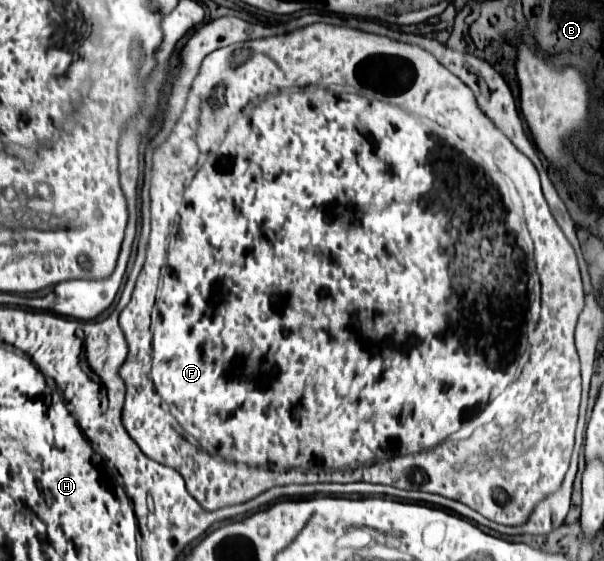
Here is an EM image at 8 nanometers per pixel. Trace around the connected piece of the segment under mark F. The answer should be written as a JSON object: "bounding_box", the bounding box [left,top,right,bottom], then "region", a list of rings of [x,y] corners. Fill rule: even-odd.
{"bounding_box":[120,24,584,526],"region":[[[310,24],[310,26],[304,26],[304,28],[298,28],[298,30],[294,30],[294,32],[290,32],[290,34],[280,34],[280,36],[270,36],[270,38],[256,38],[256,40],[246,40],[246,42],[238,42],[238,44],[232,44],[232,46],[226,46],[226,47],[224,47],[224,48],[220,48],[220,50],[216,50],[216,52],[212,52],[212,54],[208,54],[208,56],[206,56],[206,58],[204,58],[204,62],[202,62],[202,68],[200,68],[200,74],[198,74],[198,78],[196,78],[196,80],[194,80],[194,86],[192,86],[192,88],[191,88],[191,90],[190,90],[190,92],[189,92],[189,95],[188,95],[188,98],[187,98],[187,101],[186,101],[186,105],[185,105],[185,109],[184,109],[184,112],[183,112],[183,114],[182,114],[182,115],[181,115],[181,117],[180,117],[180,120],[178,120],[178,124],[176,124],[176,126],[174,126],[174,130],[172,130],[172,134],[170,134],[170,138],[168,138],[168,140],[166,140],[166,142],[164,142],[164,144],[162,144],[162,146],[158,146],[158,148],[156,148],[156,152],[154,152],[154,166],[152,166],[152,186],[150,186],[150,199],[151,199],[151,206],[150,206],[150,209],[151,209],[151,231],[150,231],[150,236],[149,236],[149,242],[148,242],[148,245],[147,245],[147,250],[146,250],[146,260],[145,260],[145,263],[144,263],[144,268],[142,268],[142,270],[141,270],[141,272],[140,272],[140,274],[139,274],[139,276],[138,276],[138,282],[136,282],[136,284],[135,284],[135,288],[134,288],[134,294],[132,294],[132,300],[130,300],[130,304],[128,304],[128,306],[126,306],[126,308],[124,308],[124,310],[122,310],[122,314],[120,314],[120,326],[122,326],[122,330],[124,330],[124,336],[126,336],[126,340],[128,340],[128,348],[130,348],[130,354],[128,354],[128,360],[126,360],[126,362],[124,362],[124,364],[122,364],[122,368],[120,368],[120,376],[122,376],[122,378],[124,378],[124,382],[126,382],[126,388],[128,388],[128,392],[126,392],[126,404],[124,404],[124,412],[122,412],[122,422],[124,422],[124,428],[126,428],[126,430],[128,430],[128,434],[130,434],[130,436],[132,436],[132,440],[134,440],[134,442],[136,442],[136,444],[138,444],[138,446],[140,446],[140,450],[142,450],[142,452],[144,452],[144,454],[146,454],[146,456],[148,456],[148,458],[152,458],[152,460],[156,460],[156,462],[160,462],[160,464],[164,464],[164,466],[170,466],[170,468],[174,468],[174,470],[178,470],[178,472],[180,472],[180,476],[182,476],[182,478],[184,478],[184,482],[186,482],[186,488],[188,488],[188,492],[190,492],[190,494],[192,494],[192,496],[194,496],[194,498],[196,498],[196,500],[198,500],[198,504],[202,504],[202,506],[204,506],[204,508],[206,508],[206,510],[218,510],[218,508],[222,508],[222,506],[232,506],[232,504],[242,504],[242,502],[246,502],[246,500],[250,500],[250,498],[254,498],[254,496],[258,496],[258,494],[262,494],[262,492],[264,492],[264,490],[268,490],[268,488],[274,488],[274,486],[284,486],[284,485],[288,485],[288,484],[308,484],[308,482],[358,482],[358,480],[364,480],[364,482],[374,482],[374,484],[390,484],[390,486],[396,486],[396,488],[402,488],[402,490],[420,490],[420,492],[432,492],[432,494],[440,494],[440,496],[444,496],[444,498],[450,498],[450,500],[458,500],[458,502],[462,502],[462,504],[466,504],[466,506],[470,506],[470,508],[472,508],[472,510],[476,510],[476,512],[480,512],[480,514],[482,514],[482,516],[484,516],[484,518],[488,518],[488,520],[492,520],[492,522],[498,522],[498,524],[506,524],[506,526],[516,526],[516,524],[522,524],[522,522],[524,522],[524,520],[526,520],[526,518],[528,518],[528,516],[530,516],[530,510],[532,510],[532,508],[534,508],[534,506],[536,506],[536,504],[538,504],[538,502],[540,502],[540,500],[542,500],[542,498],[544,498],[544,494],[552,494],[552,492],[554,492],[554,490],[558,490],[558,486],[560,486],[560,484],[562,484],[562,478],[564,478],[564,477],[565,477],[565,474],[566,474],[566,470],[568,470],[568,466],[569,466],[569,463],[570,463],[570,459],[571,459],[571,456],[572,456],[572,452],[573,452],[573,448],[574,448],[574,443],[575,443],[575,430],[576,430],[576,426],[577,426],[577,422],[578,422],[578,417],[579,417],[579,407],[580,407],[580,403],[581,403],[581,402],[580,402],[580,400],[581,400],[581,397],[582,397],[582,378],[581,378],[581,365],[580,365],[580,360],[579,360],[579,356],[578,356],[578,353],[577,353],[577,350],[576,350],[576,347],[575,347],[575,344],[574,344],[574,336],[575,336],[575,329],[576,329],[576,320],[578,320],[578,314],[580,314],[580,312],[582,312],[582,308],[584,308],[584,290],[582,290],[582,278],[580,278],[580,270],[578,270],[578,260],[576,260],[576,254],[574,254],[574,248],[572,248],[572,246],[570,246],[570,242],[568,242],[568,240],[566,240],[566,236],[564,236],[564,234],[562,234],[562,230],[560,230],[560,226],[558,226],[558,224],[556,224],[556,220],[554,220],[554,216],[552,216],[552,214],[550,214],[550,208],[548,208],[548,204],[546,204],[546,200],[544,200],[544,194],[542,194],[542,188],[540,188],[540,180],[538,180],[538,174],[536,174],[536,170],[534,170],[534,164],[532,164],[532,162],[530,162],[530,160],[528,160],[528,158],[526,158],[526,156],[524,156],[524,154],[522,154],[522,152],[518,152],[518,150],[516,150],[516,148],[514,148],[514,146],[512,146],[512,144],[510,144],[510,140],[508,140],[508,138],[504,138],[504,136],[502,136],[502,132],[498,132],[498,130],[494,130],[494,124],[492,124],[492,122],[490,122],[490,120],[488,120],[488,118],[486,118],[486,116],[484,116],[484,114],[482,114],[482,112],[480,112],[480,108],[478,108],[478,104],[476,104],[476,99],[475,99],[475,96],[474,96],[474,94],[472,94],[472,90],[470,90],[470,88],[466,88],[466,84],[462,84],[462,82],[460,82],[460,80],[458,80],[458,78],[456,78],[456,76],[454,76],[454,74],[452,74],[452,72],[450,72],[450,70],[444,70],[444,66],[442,66],[442,64],[440,64],[440,62],[438,62],[438,60],[436,60],[436,58],[434,58],[434,56],[432,56],[432,54],[430,54],[430,52],[426,52],[426,50],[424,50],[424,48],[420,48],[420,46],[416,46],[416,44],[408,44],[408,42],[400,42],[400,40],[392,40],[392,38],[388,38],[388,36],[380,36],[380,34],[370,34],[370,32],[362,32],[362,30],[356,30],[356,28],[346,28],[346,26],[332,26],[332,24],[328,24],[328,26],[326,26],[326,24]],[[266,86],[290,86],[290,90],[286,90],[286,88],[282,88],[282,90],[280,90],[280,92],[278,92],[278,94],[266,94],[266,96],[264,96],[264,90],[266,90]],[[428,190],[430,190],[430,210],[446,210],[446,214],[430,214],[430,212],[426,212],[426,210],[424,210],[424,208],[420,208],[420,204],[418,204],[418,200],[420,200],[420,196],[422,196],[422,194],[426,194],[426,192],[428,192]],[[446,216],[448,216],[448,218],[450,218],[450,230],[454,230],[454,232],[452,232],[452,238],[454,238],[454,250],[452,250],[452,256],[454,256],[454,258],[452,258],[452,264],[450,264],[450,258],[448,258],[448,254],[446,254],[446,248],[448,248],[448,246],[450,246],[450,242],[452,242],[452,238],[450,238],[450,232],[448,232],[448,226],[446,226]],[[480,216],[488,216],[488,222],[480,222]],[[516,243],[517,243],[517,245],[518,245],[518,246],[519,246],[519,247],[520,247],[520,248],[521,248],[521,249],[522,249],[522,250],[525,250],[525,248],[526,248],[526,247],[527,247],[527,246],[528,246],[528,245],[534,245],[534,247],[533,247],[533,249],[532,249],[532,250],[534,250],[534,253],[533,253],[533,256],[534,256],[534,261],[535,261],[535,264],[536,264],[536,272],[537,272],[537,273],[538,273],[538,275],[539,275],[539,280],[540,280],[540,285],[541,285],[541,309],[542,309],[542,310],[541,310],[541,313],[540,313],[540,318],[539,318],[539,320],[538,320],[538,322],[537,322],[537,324],[536,324],[536,326],[535,326],[535,327],[536,327],[536,328],[535,328],[535,330],[534,330],[534,332],[533,332],[533,333],[532,333],[532,334],[534,334],[534,340],[532,340],[532,344],[530,344],[530,346],[528,346],[528,336],[527,336],[527,337],[524,337],[524,336],[526,336],[526,326],[520,326],[520,320],[518,320],[518,316],[516,316],[516,320],[514,320],[514,318],[512,318],[512,316],[508,316],[508,314],[526,314],[526,322],[528,322],[528,308],[530,308],[530,300],[528,300],[528,274],[526,274],[526,256],[524,256],[524,252],[522,252],[522,250],[520,250],[520,248],[518,248],[518,246],[516,246]],[[354,464],[362,464],[362,468],[358,468],[358,470],[344,470],[344,468],[348,468],[348,466],[354,466]]]}

